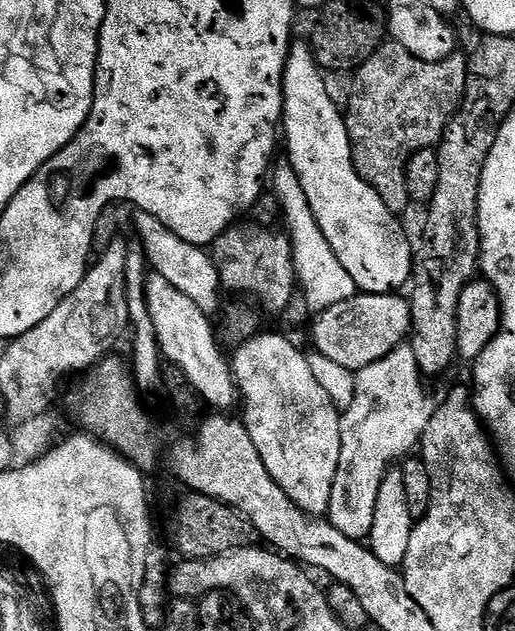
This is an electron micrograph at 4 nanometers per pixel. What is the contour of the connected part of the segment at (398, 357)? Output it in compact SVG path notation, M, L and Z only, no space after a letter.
M410 345L397 348L393 353L381 357L381 361L373 361L365 369L361 369L355 377L355 396L353 401L342 412L341 425L341 461L337 465L337 477L333 481L333 493L329 497L329 509L326 518L345 537L366 540L373 529L373 513L377 509L377 489L381 489L381 481L392 470L391 463L410 456L411 451L420 446L423 434L431 420L433 402L427 396L425 376L419 370L417 357L413 355Z

